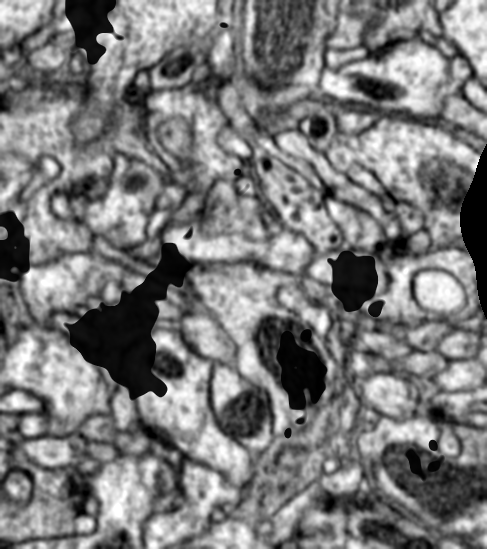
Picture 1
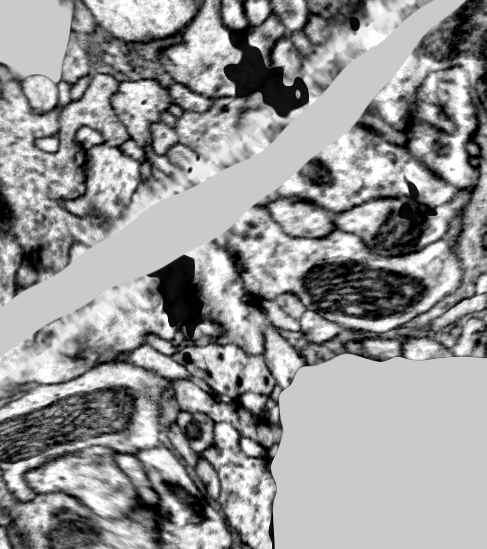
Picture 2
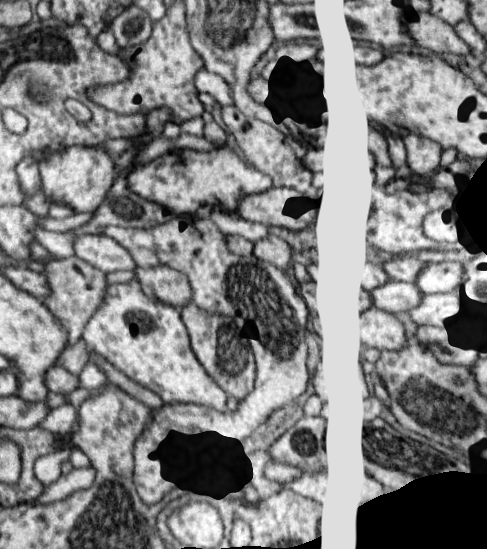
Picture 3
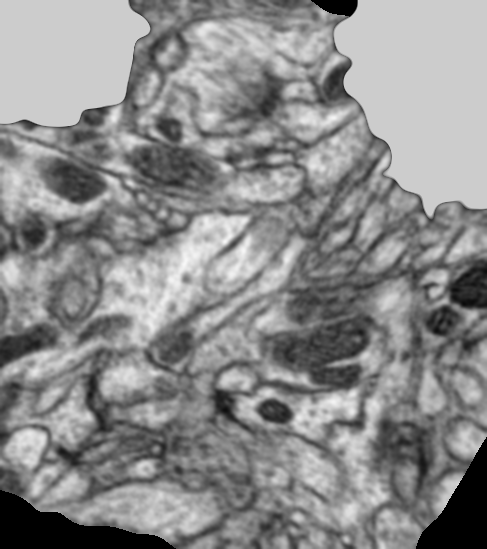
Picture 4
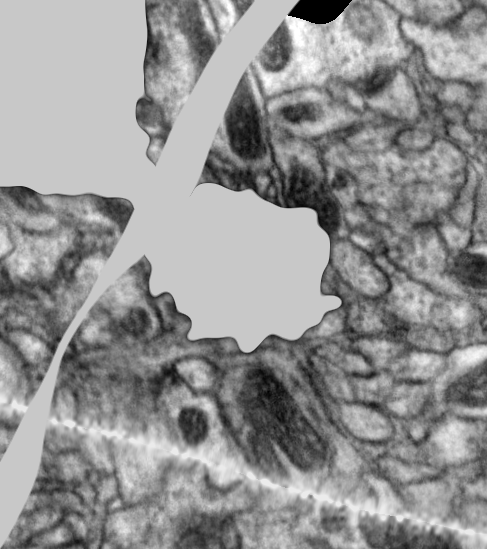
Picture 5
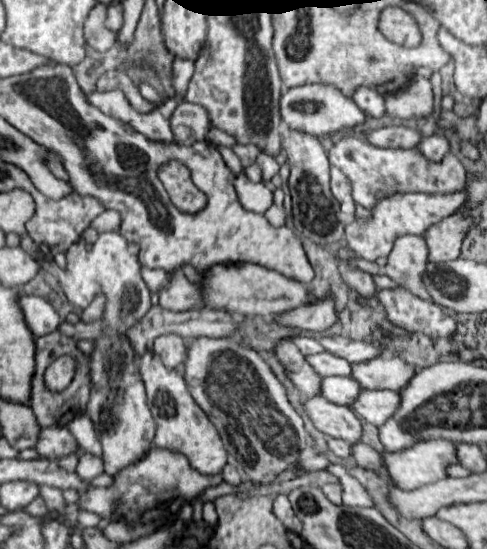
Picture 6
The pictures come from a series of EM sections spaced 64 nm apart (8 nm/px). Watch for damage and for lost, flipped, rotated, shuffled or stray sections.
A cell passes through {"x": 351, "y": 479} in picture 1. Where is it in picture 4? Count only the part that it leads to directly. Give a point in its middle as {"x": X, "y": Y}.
{"x": 476, "y": 239}

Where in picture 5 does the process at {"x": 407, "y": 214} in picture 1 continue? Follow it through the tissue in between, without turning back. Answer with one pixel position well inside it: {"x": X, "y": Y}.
{"x": 457, "y": 238}

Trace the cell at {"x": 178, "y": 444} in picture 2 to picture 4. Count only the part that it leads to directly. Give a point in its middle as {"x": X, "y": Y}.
{"x": 151, "y": 80}

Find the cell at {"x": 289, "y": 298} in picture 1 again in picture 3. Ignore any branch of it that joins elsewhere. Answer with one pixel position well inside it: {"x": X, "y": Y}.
{"x": 237, "y": 245}

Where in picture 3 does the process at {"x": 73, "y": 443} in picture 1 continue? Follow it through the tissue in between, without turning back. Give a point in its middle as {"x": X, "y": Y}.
{"x": 10, "y": 412}

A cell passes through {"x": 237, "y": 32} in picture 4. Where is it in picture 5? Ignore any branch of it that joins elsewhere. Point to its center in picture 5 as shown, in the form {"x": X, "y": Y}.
{"x": 380, "y": 173}

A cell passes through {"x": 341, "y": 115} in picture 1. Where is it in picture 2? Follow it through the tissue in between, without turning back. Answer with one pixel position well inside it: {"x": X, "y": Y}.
{"x": 212, "y": 484}

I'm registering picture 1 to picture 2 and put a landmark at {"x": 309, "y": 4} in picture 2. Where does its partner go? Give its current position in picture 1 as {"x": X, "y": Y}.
{"x": 55, "y": 469}

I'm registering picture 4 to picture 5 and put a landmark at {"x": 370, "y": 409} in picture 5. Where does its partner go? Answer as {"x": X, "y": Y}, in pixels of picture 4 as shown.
{"x": 373, "y": 251}

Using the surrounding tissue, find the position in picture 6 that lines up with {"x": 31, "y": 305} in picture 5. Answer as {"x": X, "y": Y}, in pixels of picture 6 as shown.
{"x": 53, "y": 273}

